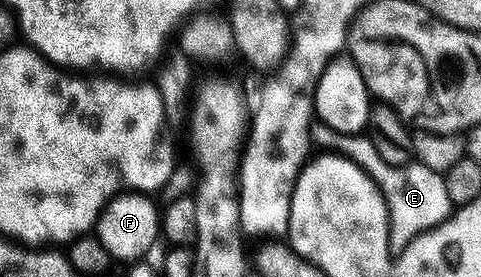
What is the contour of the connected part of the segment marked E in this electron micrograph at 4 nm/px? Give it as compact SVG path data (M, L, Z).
M314 125L311 138L329 152L336 152L352 160L359 168L369 174L369 178L381 190L381 195L389 213L389 252L396 256L404 252L407 244L415 240L425 230L438 226L440 222L450 217L454 209L453 201L447 196L447 184L444 177L436 174L431 168L421 165L416 160L410 160L404 166L387 164L383 156L375 148L372 138L364 133L340 134L330 126Z

